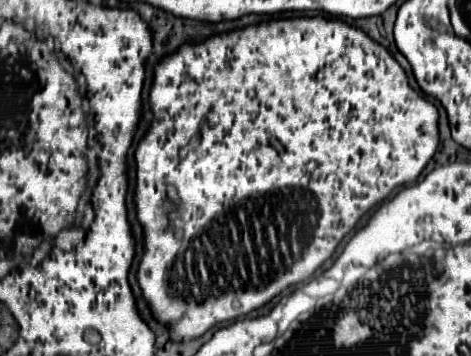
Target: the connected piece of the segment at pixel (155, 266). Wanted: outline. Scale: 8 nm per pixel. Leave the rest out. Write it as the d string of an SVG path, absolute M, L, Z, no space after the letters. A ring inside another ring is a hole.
M276 20L246 26L230 34L212 36L198 46L182 46L176 54L164 58L156 66L154 84L150 90L150 106L154 122L150 132L136 148L136 210L138 220L146 232L146 250L140 262L138 282L154 317L170 326L172 340L198 338L218 322L230 322L246 316L270 302L290 284L298 284L310 278L334 254L340 240L368 210L388 198L394 188L414 182L420 176L438 148L436 106L408 86L406 72L384 46L370 40L362 30L350 28L340 20ZM182 272L188 272L188 280L182 280Z

